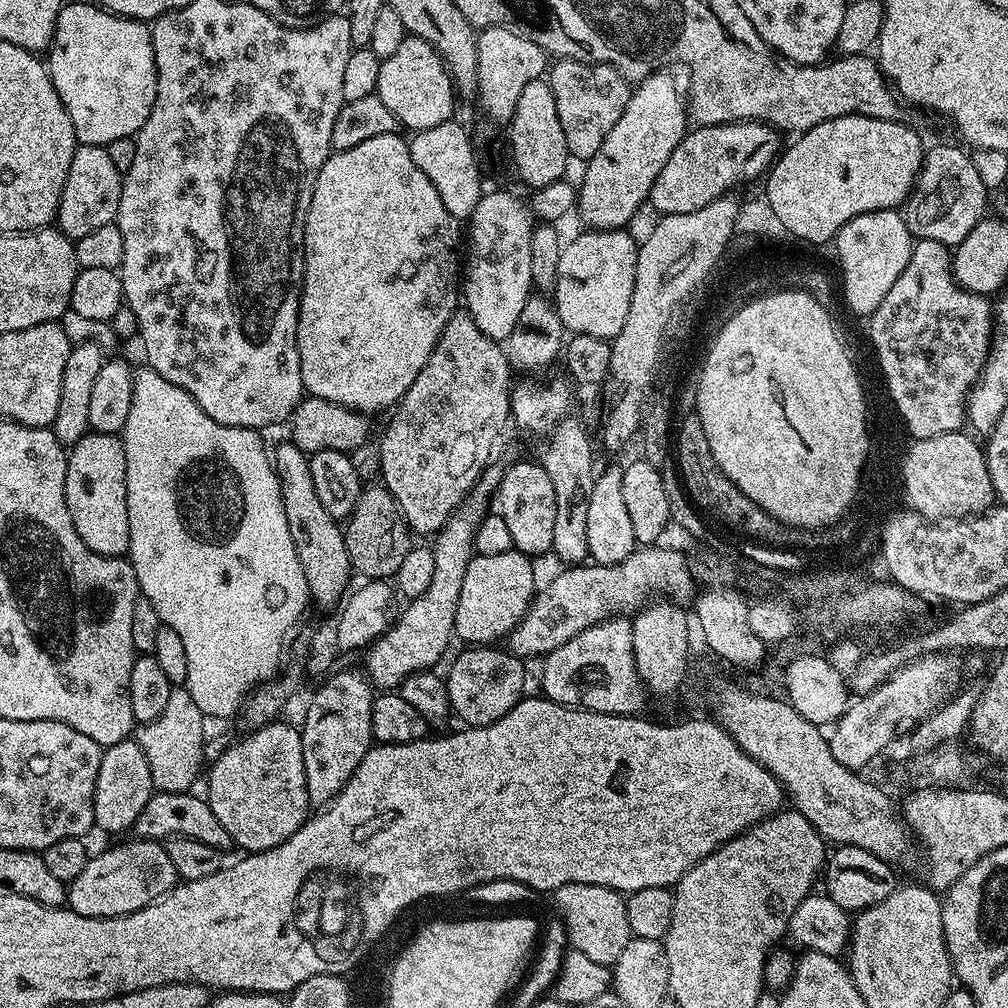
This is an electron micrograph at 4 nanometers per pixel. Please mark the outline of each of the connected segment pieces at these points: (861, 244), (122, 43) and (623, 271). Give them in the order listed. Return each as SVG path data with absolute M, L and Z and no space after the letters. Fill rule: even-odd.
M896 210L883 212L867 212L855 216L846 222L836 233L834 247L840 255L840 276L844 279L844 300L852 312L863 318L871 317L878 306L882 306L882 298L894 282L898 282L898 274L906 270L906 262L912 257L914 237L908 231L903 215Z
M65 3L61 7L46 67L70 114L77 141L106 146L114 138L135 137L150 118L156 97L156 63L152 30L145 21L116 16L92 4Z
M619 228L584 230L581 236L564 244L558 258L554 303L569 333L590 334L610 342L626 326L626 313L634 295L637 247L637 237Z

